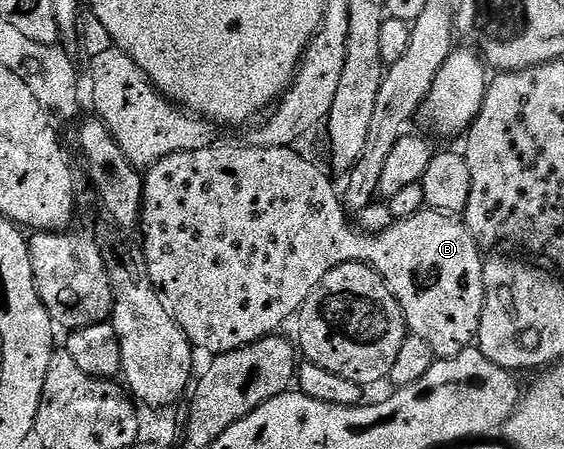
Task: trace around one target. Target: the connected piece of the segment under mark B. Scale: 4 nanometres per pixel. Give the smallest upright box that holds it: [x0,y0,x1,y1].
[140,143,486,358]

